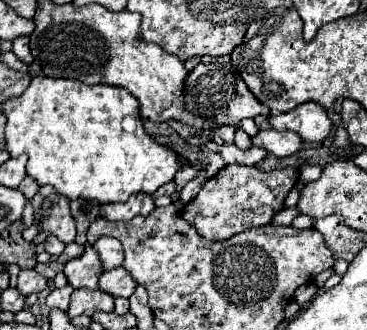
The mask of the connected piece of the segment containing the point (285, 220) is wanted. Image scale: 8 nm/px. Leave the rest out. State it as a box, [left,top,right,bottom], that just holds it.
[273,207,299,225]

